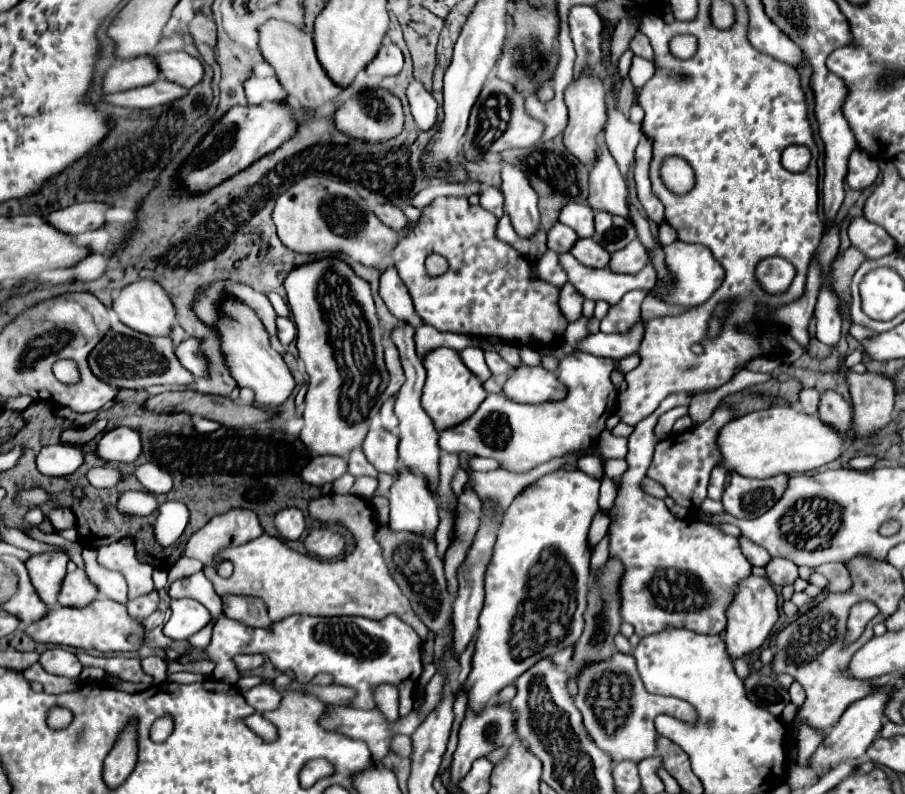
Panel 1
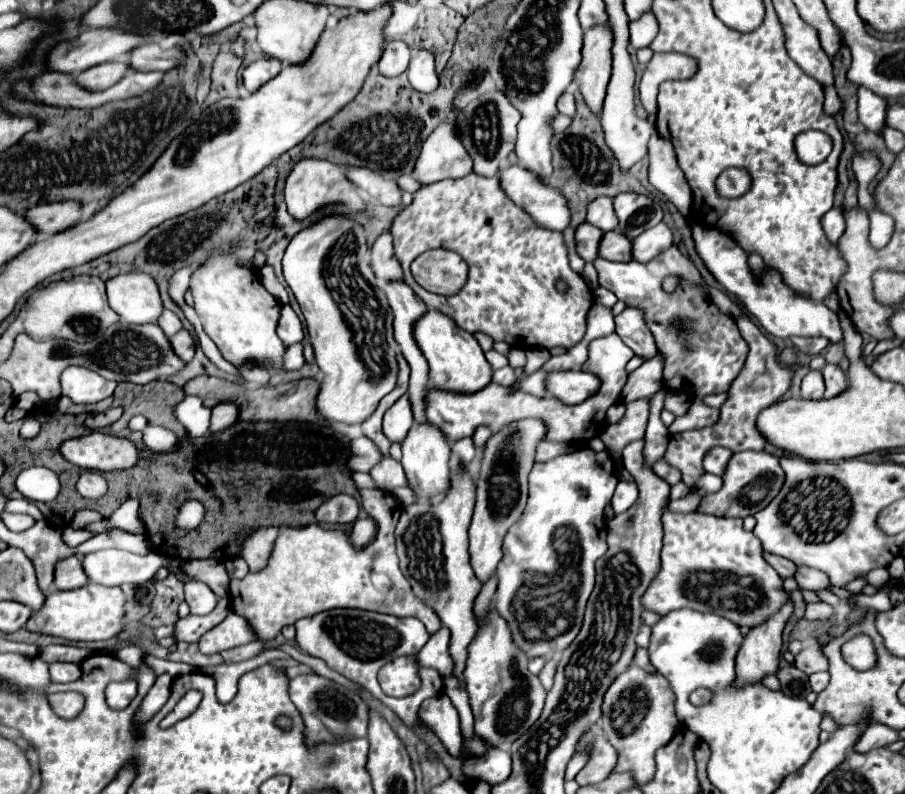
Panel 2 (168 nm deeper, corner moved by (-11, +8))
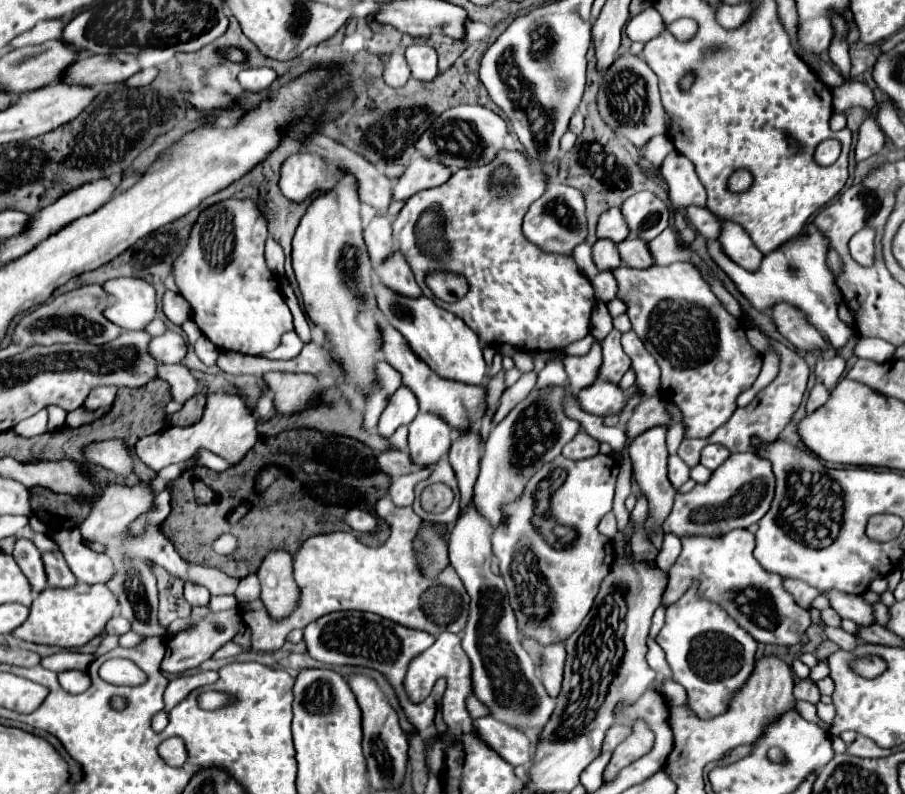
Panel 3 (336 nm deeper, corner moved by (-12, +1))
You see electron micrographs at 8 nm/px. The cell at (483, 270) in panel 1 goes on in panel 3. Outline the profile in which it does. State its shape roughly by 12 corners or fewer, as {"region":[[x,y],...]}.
{"region":[[502,149],[412,195],[392,223],[426,297],[484,345],[590,333],[572,257],[522,233],[542,167]]}

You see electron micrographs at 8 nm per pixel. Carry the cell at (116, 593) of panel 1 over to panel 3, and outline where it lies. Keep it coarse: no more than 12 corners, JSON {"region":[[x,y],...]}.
{"region":[[76,529],[54,535],[78,583],[106,583],[112,563],[72,541]]}

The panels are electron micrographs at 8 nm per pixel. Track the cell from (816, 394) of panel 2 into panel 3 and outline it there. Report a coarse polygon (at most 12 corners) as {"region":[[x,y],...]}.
{"region":[[822,383],[810,391],[806,411],[816,411],[830,397],[830,391]]}

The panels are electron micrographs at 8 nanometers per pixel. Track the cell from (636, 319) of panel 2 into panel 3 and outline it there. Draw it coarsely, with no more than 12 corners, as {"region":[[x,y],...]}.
{"region":[[634,331],[622,335],[632,361],[638,389],[644,395],[660,391],[656,359]]}

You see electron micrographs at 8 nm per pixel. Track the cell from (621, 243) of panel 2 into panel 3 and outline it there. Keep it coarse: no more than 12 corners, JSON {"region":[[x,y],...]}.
{"region":[[626,239],[618,251],[628,267],[646,269],[654,257],[644,239]]}

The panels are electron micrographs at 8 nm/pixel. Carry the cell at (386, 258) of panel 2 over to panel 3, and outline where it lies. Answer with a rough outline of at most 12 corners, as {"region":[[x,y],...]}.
{"region":[[372,217],[364,241],[372,261],[394,251],[390,217]]}

